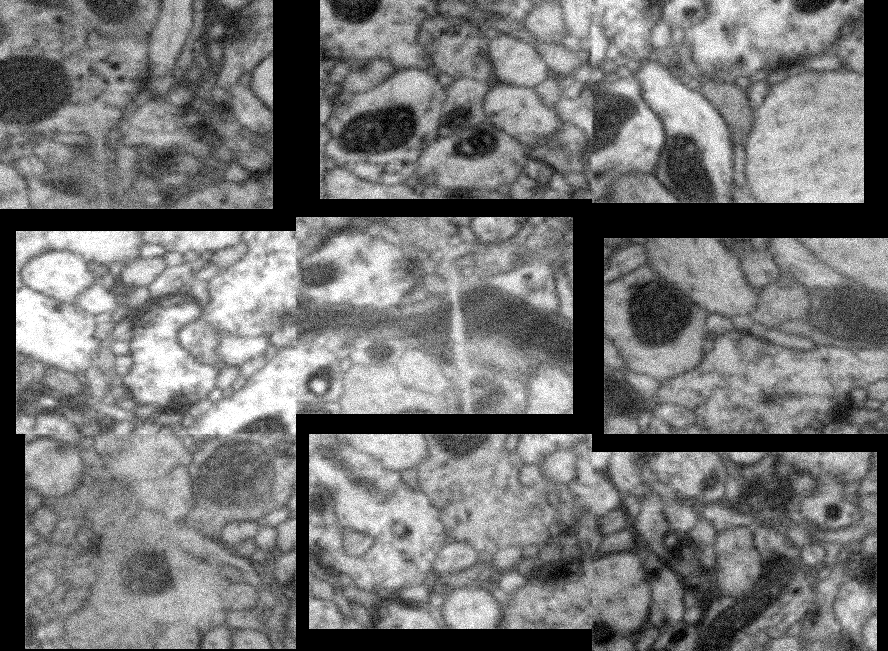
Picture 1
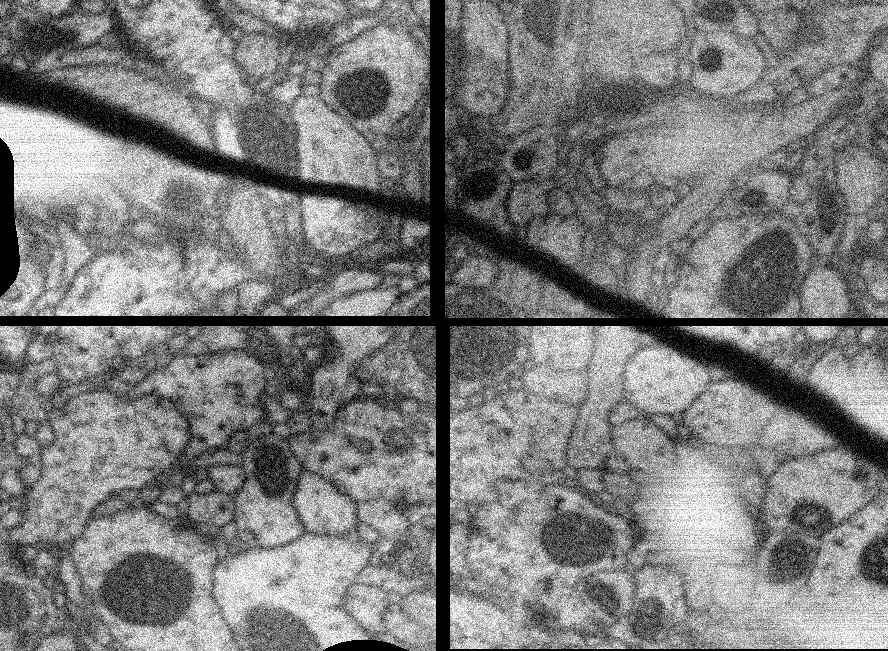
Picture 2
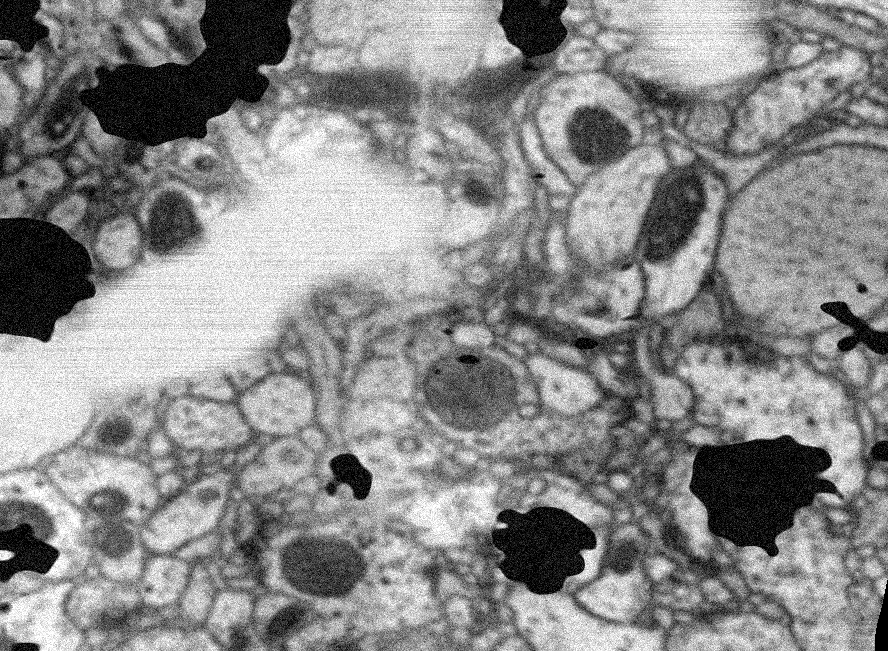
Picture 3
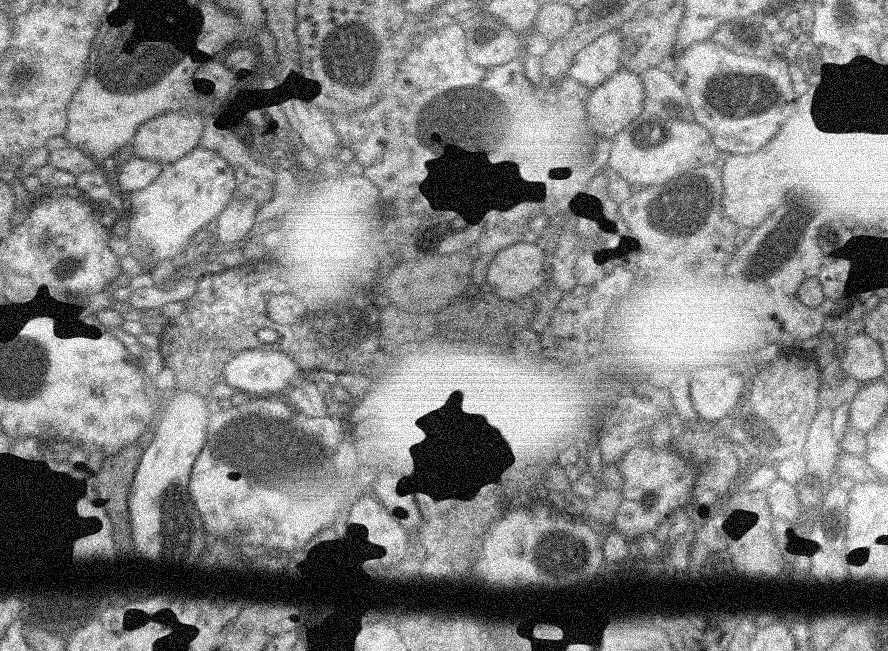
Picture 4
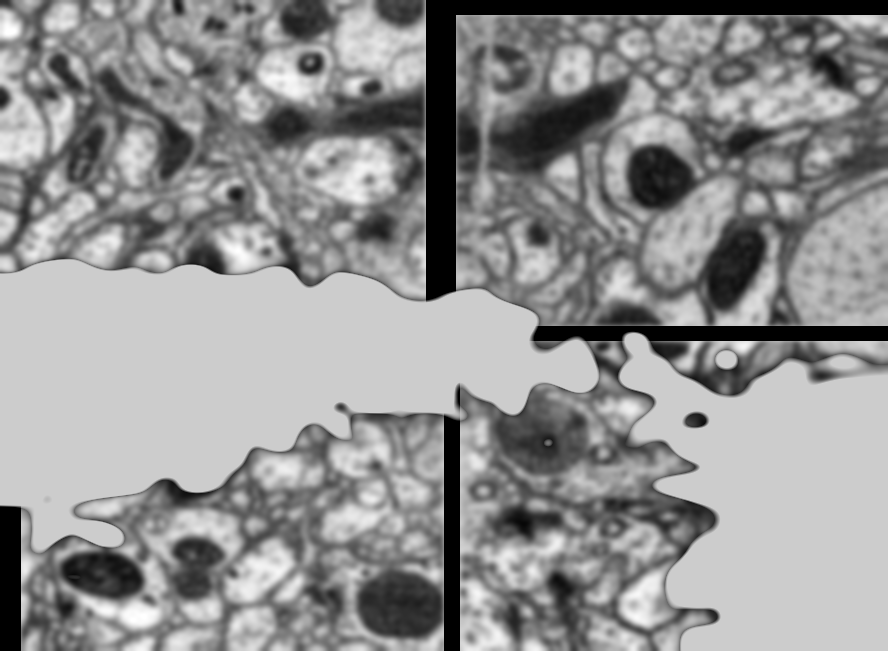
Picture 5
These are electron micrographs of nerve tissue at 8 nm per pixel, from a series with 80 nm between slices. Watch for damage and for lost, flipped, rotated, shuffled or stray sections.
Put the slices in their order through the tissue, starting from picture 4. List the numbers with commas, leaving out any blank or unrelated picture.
4, 1, 5, 3, 2

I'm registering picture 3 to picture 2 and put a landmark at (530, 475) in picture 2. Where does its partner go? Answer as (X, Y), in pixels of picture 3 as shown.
(384, 512)

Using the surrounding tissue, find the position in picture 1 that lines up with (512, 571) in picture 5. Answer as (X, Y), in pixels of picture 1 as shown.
(149, 118)

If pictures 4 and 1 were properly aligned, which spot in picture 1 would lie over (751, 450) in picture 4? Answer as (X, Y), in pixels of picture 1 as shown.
(720, 496)

